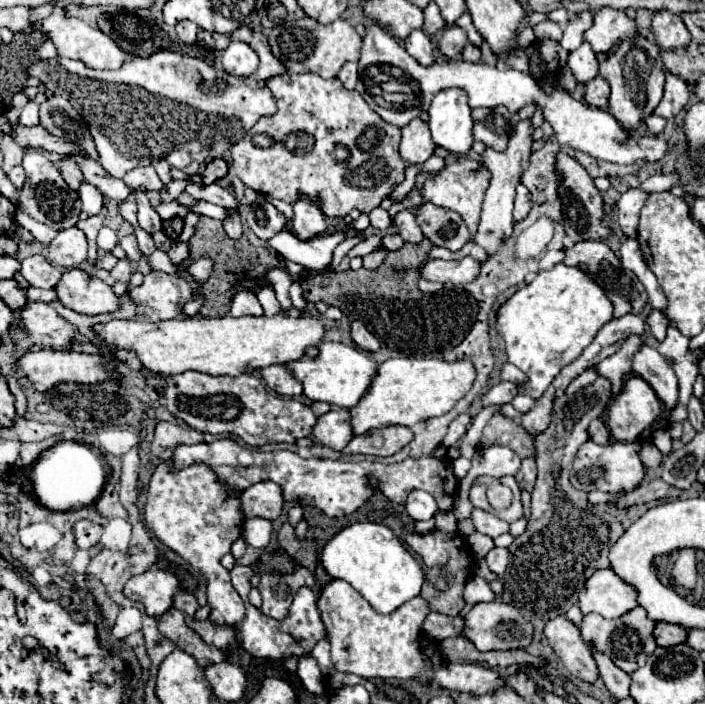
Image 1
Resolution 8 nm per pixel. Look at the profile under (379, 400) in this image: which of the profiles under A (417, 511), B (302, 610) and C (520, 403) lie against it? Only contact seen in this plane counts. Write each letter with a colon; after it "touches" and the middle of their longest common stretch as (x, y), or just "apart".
A: apart
B: apart
C: apart

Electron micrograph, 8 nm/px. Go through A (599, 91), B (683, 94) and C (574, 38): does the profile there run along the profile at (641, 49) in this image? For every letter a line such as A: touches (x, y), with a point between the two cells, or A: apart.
A: touches (608, 88)
B: touches (662, 92)
C: apart

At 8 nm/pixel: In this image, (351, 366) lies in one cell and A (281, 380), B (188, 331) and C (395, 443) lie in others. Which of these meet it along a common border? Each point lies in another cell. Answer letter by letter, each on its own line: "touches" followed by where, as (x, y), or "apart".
A: touches (296, 378)
B: touches (308, 356)
C: apart

